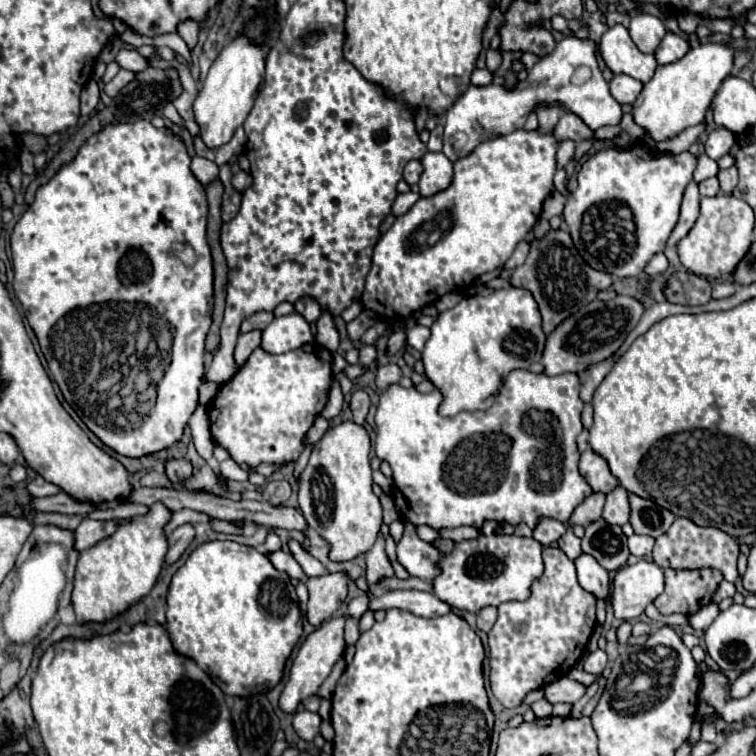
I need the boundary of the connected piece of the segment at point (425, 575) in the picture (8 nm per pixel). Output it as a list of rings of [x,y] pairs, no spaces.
[[[405,523],[403,539],[397,545],[397,559],[407,569],[409,575],[433,581],[441,569],[437,569],[437,561],[441,561],[441,551],[427,541],[421,541],[415,533],[415,527]]]

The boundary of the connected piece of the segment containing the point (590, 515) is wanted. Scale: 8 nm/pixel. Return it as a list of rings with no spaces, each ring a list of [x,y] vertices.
[[[593,493],[593,495],[589,495],[589,497],[573,511],[573,515],[571,515],[571,519],[569,519],[569,527],[589,525],[589,523],[601,519],[603,505],[605,505],[605,495],[603,495],[603,493]]]

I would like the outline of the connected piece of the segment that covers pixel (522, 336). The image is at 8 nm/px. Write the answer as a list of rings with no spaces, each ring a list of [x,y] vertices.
[[[509,287],[493,291],[491,295],[475,295],[475,297],[463,297],[453,309],[447,309],[439,313],[437,321],[431,325],[431,337],[425,343],[425,349],[421,353],[425,363],[425,377],[441,389],[441,415],[457,415],[461,411],[481,411],[489,409],[495,401],[495,393],[503,385],[505,377],[513,369],[529,369],[531,363],[541,361],[543,349],[545,349],[547,335],[541,329],[541,313],[537,309],[537,303],[533,301],[533,295],[527,289],[521,287]]]

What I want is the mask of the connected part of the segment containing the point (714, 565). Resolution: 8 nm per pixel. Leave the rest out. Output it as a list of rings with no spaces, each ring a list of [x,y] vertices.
[[[677,517],[669,531],[657,537],[653,547],[653,561],[667,569],[717,569],[725,575],[725,581],[735,581],[737,575],[737,559],[739,559],[739,545],[727,533],[713,529],[713,527],[699,527],[689,519]]]

